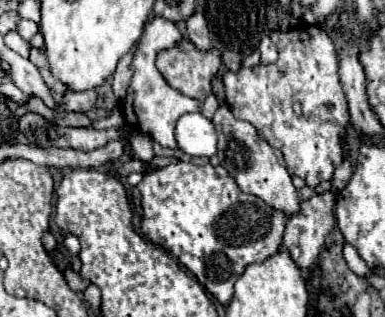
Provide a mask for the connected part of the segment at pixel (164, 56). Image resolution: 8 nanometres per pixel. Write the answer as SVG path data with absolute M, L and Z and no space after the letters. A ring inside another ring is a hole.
M184 39L178 47L162 51L156 59L156 65L174 89L204 101L212 93L210 79L220 71L222 59L218 49L202 53Z

